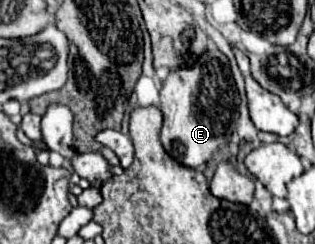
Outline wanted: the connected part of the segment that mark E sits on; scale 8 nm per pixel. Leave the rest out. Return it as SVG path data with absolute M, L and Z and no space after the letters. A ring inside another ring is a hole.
M212 45L192 65L172 69L160 89L160 109L164 113L160 139L164 149L182 165L198 169L210 161L216 149L230 141L238 107L240 95L230 73L230 63L226 55Z

